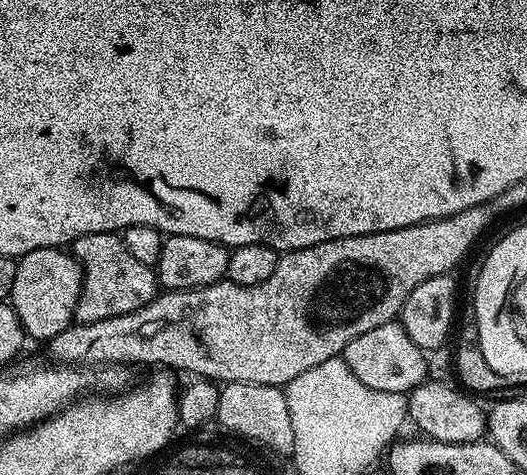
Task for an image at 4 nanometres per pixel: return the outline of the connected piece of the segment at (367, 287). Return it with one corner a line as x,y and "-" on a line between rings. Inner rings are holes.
483,205
464,209
460,213
450,215
446,219
431,219
428,223
417,223
404,229
381,231
371,235
357,235
324,241
320,245
312,245
308,249
296,249
279,254
278,264
268,281
260,281
260,285
236,285
229,281
219,281
207,287
197,287
191,291
167,291
155,295
154,300
132,313
120,313
120,317
108,317
108,321
92,321
91,323
74,323
64,333
56,333
48,341
50,355
55,364
77,365
97,369
103,365
131,365
130,363
159,363
159,368
178,371
191,371
191,376
201,377
219,384
227,383
255,383
256,385
272,385
285,388
286,384
300,377
300,373
308,373
315,365
320,365
329,359
337,359
342,350
352,341
352,337
360,337
360,333
368,333
368,329
376,329
376,325
384,325
399,318
404,301
424,281
437,275
450,275
453,267
470,251
470,246
486,231
486,226
494,219
493,206

